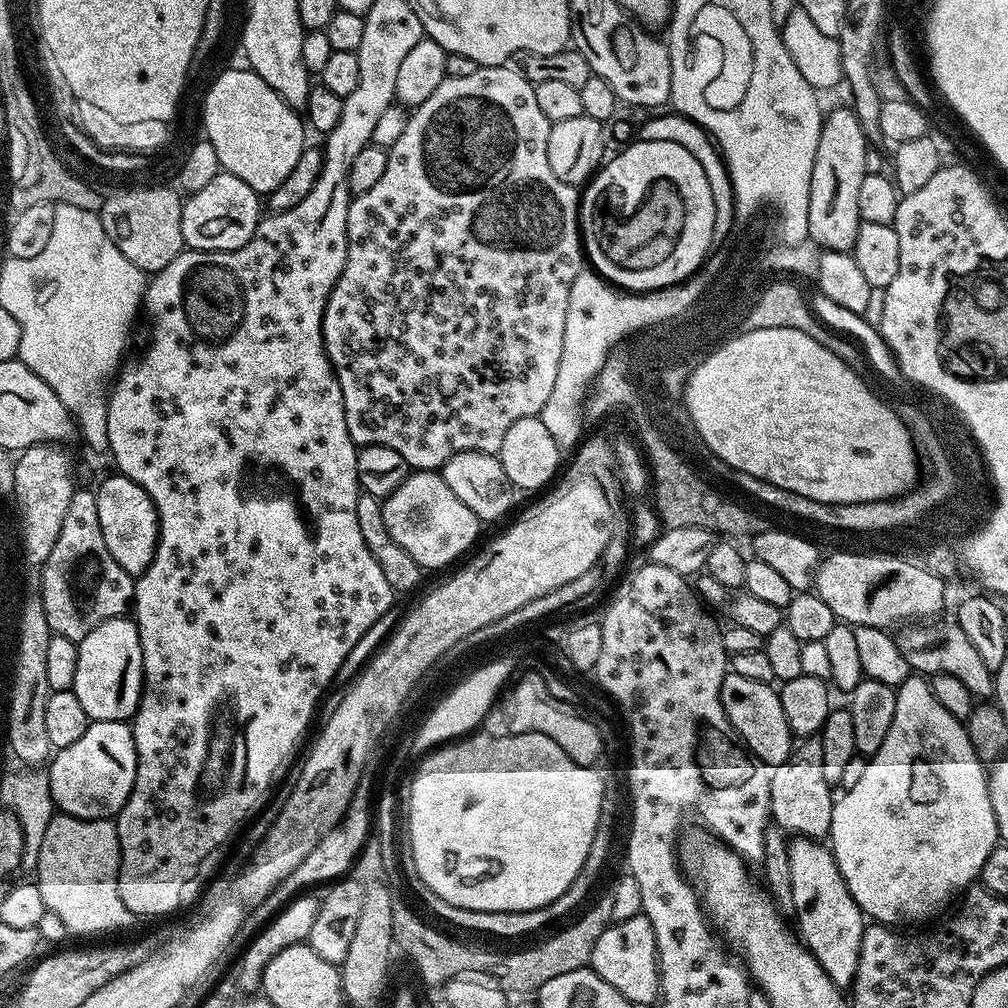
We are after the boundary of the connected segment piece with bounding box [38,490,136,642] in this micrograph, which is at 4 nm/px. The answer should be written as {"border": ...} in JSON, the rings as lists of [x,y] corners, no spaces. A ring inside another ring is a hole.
{"border":[[[73,491],[66,518],[62,518],[62,534],[58,534],[58,542],[54,542],[54,550],[50,550],[50,558],[46,558],[39,576],[38,595],[44,604],[48,625],[62,638],[79,642],[94,626],[123,616],[133,607],[134,577],[118,566],[106,548],[98,522],[95,491]]]}

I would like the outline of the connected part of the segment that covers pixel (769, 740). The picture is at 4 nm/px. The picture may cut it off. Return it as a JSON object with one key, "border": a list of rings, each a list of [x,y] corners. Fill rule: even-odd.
{"border":[[[729,670],[722,678],[720,701],[724,707],[724,715],[753,756],[769,766],[788,760],[793,751],[794,737],[786,722],[786,713],[782,710],[779,691],[772,684],[753,682],[752,679],[742,678],[742,674],[734,674]]]}

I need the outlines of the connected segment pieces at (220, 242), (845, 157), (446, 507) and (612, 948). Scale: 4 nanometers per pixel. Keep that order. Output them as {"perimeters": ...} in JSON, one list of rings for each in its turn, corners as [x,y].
{"perimeters":[[[[221,171],[202,190],[191,193],[183,201],[182,238],[189,249],[198,252],[229,252],[246,246],[260,224],[261,197],[242,178]]],[[[851,107],[836,108],[824,116],[810,178],[808,235],[811,243],[825,244],[822,245],[825,249],[834,252],[851,253],[862,223],[858,214],[858,190],[866,175],[866,150],[869,146]]],[[[409,471],[408,477],[390,495],[383,497],[384,521],[390,538],[420,564],[421,569],[440,568],[451,560],[456,560],[476,540],[482,528],[481,521],[466,506],[458,502],[458,494],[446,486],[439,471]]],[[[642,914],[617,920],[602,930],[602,938],[594,942],[590,967],[634,1006],[655,1005],[660,994],[660,967],[656,961],[654,930]]]]}

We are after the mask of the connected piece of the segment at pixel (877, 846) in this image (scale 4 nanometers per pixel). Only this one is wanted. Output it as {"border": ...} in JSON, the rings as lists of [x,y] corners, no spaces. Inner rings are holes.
{"border":[[[912,674],[903,680],[896,688],[896,705],[894,706],[894,722],[890,722],[890,734],[886,734],[886,742],[868,760],[866,774],[853,788],[843,793],[844,797],[837,799],[832,806],[832,830],[830,833],[830,847],[832,856],[838,862],[838,870],[858,906],[869,921],[889,926],[920,926],[923,920],[931,916],[939,917],[944,907],[955,901],[965,890],[973,887],[980,880],[983,864],[997,848],[1000,835],[994,818],[994,806],[990,806],[988,793],[988,772],[986,764],[979,760],[974,747],[967,737],[965,721],[954,718],[938,698],[934,698],[934,690],[930,690],[928,680],[923,675]]]}

